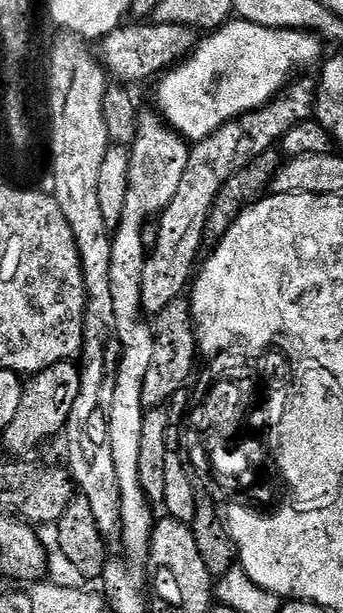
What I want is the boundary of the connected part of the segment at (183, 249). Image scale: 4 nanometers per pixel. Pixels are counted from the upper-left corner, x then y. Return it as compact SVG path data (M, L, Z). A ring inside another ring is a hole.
M298 81L289 84L286 92L272 104L235 117L233 121L211 133L206 140L195 142L191 146L186 175L182 175L182 183L178 183L174 199L170 199L164 212L159 214L158 243L144 259L140 307L145 314L160 313L168 303L180 299L189 288L198 265L196 256L200 253L200 245L205 244L204 228L208 222L210 207L214 207L214 199L218 191L222 191L226 179L230 179L239 169L247 167L258 155L269 152L286 135L286 131L290 131L290 127L313 116L317 86L313 82L311 85L308 81Z

